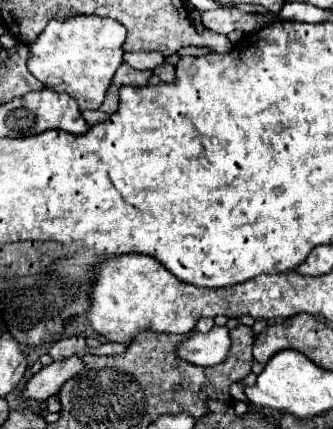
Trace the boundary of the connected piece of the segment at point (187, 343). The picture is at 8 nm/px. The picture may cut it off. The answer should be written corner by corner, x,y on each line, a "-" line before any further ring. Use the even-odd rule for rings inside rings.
215,325
207,333
193,331
187,339
177,343
175,353
179,359
183,359
187,363
209,367
209,365
221,363
227,357
229,347
231,347
229,329

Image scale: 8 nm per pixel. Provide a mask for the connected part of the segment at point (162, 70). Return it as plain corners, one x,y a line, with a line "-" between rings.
163,63
153,69
153,73
163,81
163,83
173,83
175,81
175,67
171,63

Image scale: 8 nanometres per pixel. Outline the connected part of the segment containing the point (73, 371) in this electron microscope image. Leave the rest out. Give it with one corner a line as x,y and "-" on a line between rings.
77,355
65,361
53,361
51,365
43,367
29,379
23,395
33,401
45,401
51,395
57,395
63,383
69,381
73,375
77,375
81,369
83,369
83,359

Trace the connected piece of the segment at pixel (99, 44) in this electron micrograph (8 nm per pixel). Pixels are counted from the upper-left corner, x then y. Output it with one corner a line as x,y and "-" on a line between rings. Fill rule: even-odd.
75,15
71,19
51,19
35,45
29,45
29,71
45,87
67,93
79,105
79,111
97,109
105,99
105,91
117,67
123,63
123,43
127,31
119,21
103,19
97,15

